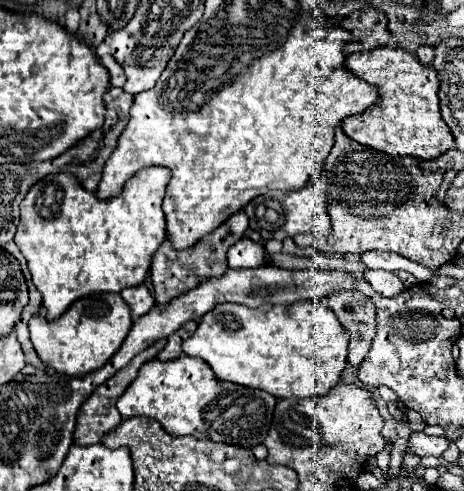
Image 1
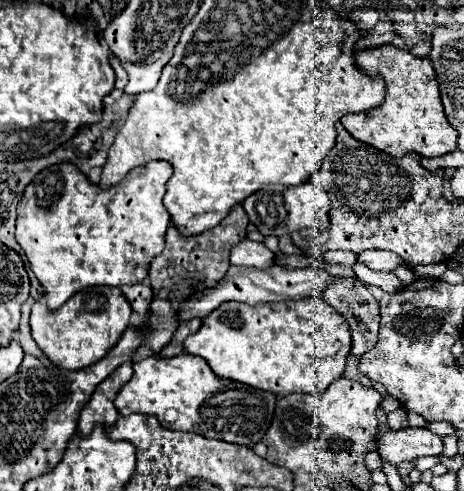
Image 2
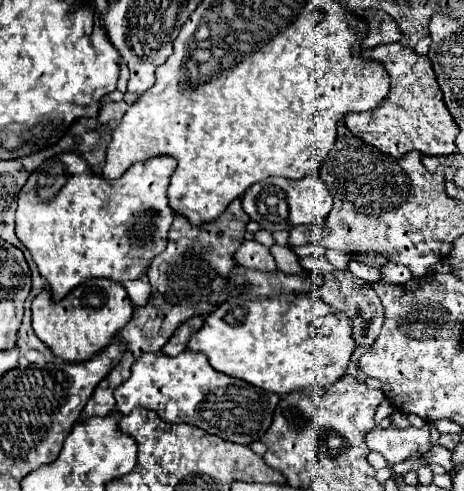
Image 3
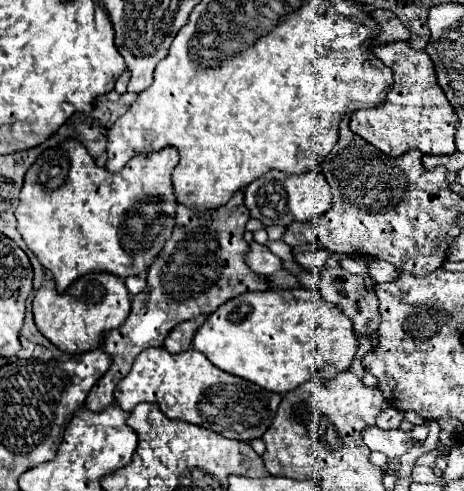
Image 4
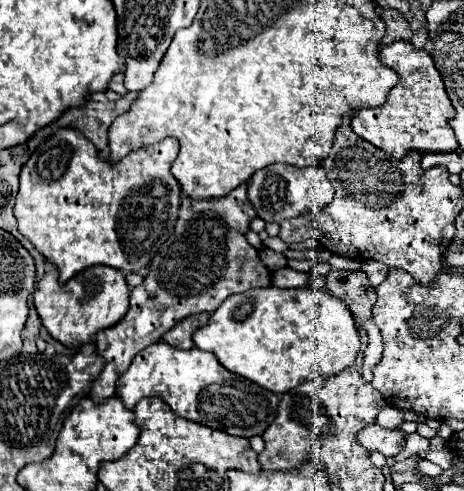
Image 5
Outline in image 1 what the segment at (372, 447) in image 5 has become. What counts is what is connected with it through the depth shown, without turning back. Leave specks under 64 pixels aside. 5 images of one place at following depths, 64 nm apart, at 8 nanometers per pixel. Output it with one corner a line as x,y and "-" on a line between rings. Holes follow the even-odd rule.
412,432
408,436
408,454
416,456
442,456
442,452
448,448
448,438
428,436
426,432

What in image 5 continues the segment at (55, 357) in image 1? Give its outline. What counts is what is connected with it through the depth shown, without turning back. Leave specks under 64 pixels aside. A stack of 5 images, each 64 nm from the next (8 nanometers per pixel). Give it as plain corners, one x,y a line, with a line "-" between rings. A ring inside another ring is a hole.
90,266
64,284
58,280
58,270
48,270
36,286
34,306
42,324
58,342
66,346
80,346
98,330
116,324
128,312
128,296
130,290
124,274
112,266

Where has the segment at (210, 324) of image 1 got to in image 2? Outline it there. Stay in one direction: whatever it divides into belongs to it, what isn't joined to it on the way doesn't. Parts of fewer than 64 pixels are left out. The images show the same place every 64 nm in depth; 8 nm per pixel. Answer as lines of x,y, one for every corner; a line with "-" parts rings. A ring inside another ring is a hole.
320,298
264,302
258,306
248,306
242,302
224,302
220,304
220,308
210,312
202,320
200,330
188,336
188,340
184,342
186,352
206,358
210,368
220,378
232,378
236,382
244,382
276,396
288,396
292,392
324,392
324,388
328,388
334,380
342,376
350,346
352,344
348,322
344,322
344,316
340,316
340,312
324,304
324,300

